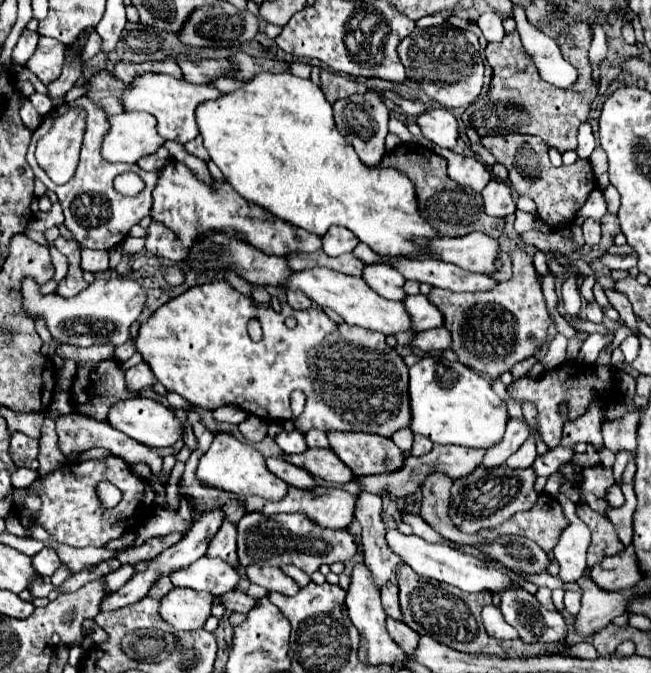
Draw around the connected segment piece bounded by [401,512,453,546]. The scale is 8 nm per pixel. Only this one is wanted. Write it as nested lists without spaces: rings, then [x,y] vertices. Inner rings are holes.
[[[401,512],[401,520],[405,524],[409,524],[413,528],[413,534],[427,540],[427,542],[433,542],[433,544],[447,544],[447,546],[453,546],[449,544],[445,538],[441,538],[421,516],[413,516],[413,514],[407,514],[407,512]]]

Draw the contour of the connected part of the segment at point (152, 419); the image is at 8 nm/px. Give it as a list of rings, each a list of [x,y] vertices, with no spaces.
[[[137,396],[137,398],[129,398],[129,400],[121,400],[117,402],[115,406],[109,408],[109,416],[107,416],[107,422],[117,428],[119,432],[127,434],[129,438],[149,446],[149,448],[157,448],[157,446],[173,446],[181,434],[183,434],[183,424],[175,418],[175,414],[163,406],[161,402],[157,400],[151,400],[151,398],[143,398],[143,396]]]

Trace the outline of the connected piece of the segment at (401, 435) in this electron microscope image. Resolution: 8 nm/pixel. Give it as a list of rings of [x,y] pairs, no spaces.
[[[405,428],[405,430],[399,430],[397,434],[393,434],[391,436],[391,440],[403,450],[403,452],[409,452],[411,450],[411,430],[409,428]]]

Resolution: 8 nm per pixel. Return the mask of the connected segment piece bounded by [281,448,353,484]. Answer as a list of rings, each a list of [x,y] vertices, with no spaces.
[[[307,448],[301,454],[281,454],[281,458],[331,484],[345,484],[353,480],[353,472],[337,458],[337,454],[333,454],[333,450]]]

